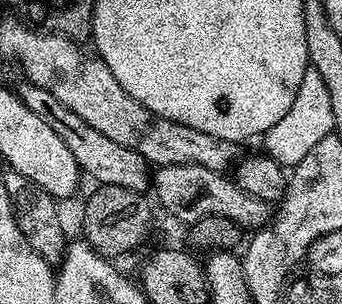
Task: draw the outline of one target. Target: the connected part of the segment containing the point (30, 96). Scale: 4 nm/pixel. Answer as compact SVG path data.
M24 84L24 87L19 87L18 93L26 104L26 108L30 108L30 112L42 116L42 120L46 120L46 124L50 124L50 128L54 128L54 132L58 132L62 144L66 144L66 148L70 148L70 152L74 152L74 160L87 177L89 174L93 178L93 183L102 186L117 186L137 192L144 192L147 186L149 189L150 163L138 152L134 152L130 148L122 148L122 144L114 144L114 140L110 140L110 136L102 136L102 132L90 128L90 124L86 124L86 120L82 120L82 116L70 112L70 108L66 108L66 104L54 100L54 96L50 96L50 92L31 84Z

